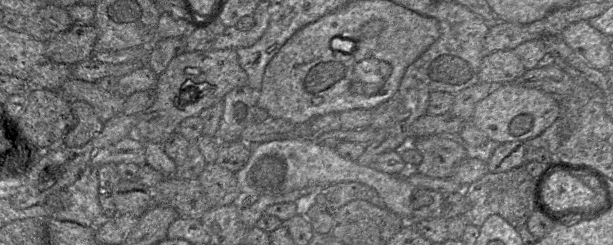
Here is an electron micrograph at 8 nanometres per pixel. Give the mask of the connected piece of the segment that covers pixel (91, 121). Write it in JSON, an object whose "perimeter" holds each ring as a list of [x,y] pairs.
{"perimeter":[[[71,101],[71,109],[76,117],[76,125],[64,137],[62,145],[80,147],[102,131],[104,121],[93,107],[84,101]]]}

